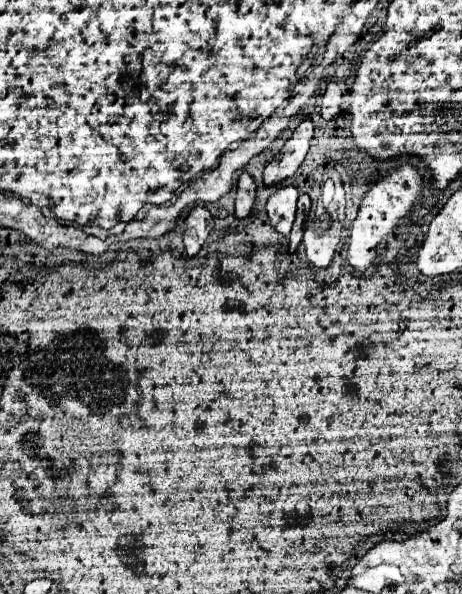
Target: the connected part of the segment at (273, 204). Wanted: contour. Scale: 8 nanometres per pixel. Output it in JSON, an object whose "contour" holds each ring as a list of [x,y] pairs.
{"contour":[[[288,185],[288,187],[280,187],[266,203],[266,213],[268,213],[270,225],[282,235],[288,235],[292,229],[296,201],[298,201],[298,189]]]}

